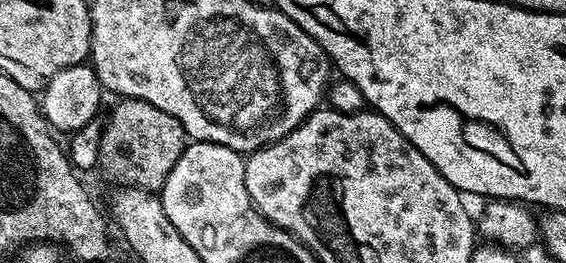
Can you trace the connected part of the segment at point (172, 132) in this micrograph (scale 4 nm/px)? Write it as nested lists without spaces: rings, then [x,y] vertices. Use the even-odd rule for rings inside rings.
[[[124,98],[116,103],[120,104],[113,106],[100,129],[99,171],[113,176],[117,185],[159,193],[186,147],[182,122],[158,106],[150,106],[150,102]]]

